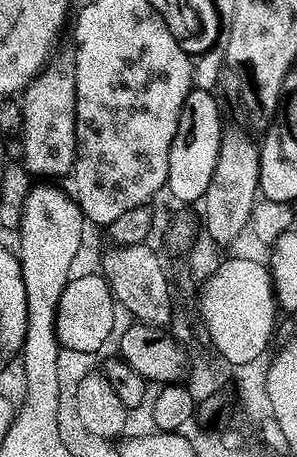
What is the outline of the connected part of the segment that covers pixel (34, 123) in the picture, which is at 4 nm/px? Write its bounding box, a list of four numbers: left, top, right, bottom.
[22,57,76,180]

